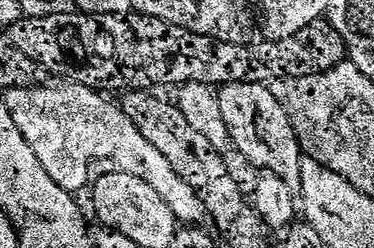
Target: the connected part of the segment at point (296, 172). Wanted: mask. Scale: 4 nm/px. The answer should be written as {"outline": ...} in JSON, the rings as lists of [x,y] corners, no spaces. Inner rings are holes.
{"outline":[[[235,82],[221,87],[218,95],[224,126],[257,169],[276,173],[282,179],[292,182],[300,175],[302,159],[300,140],[296,137],[298,128],[279,95],[268,88],[271,87],[264,82],[253,82],[248,88],[240,88]]]}

